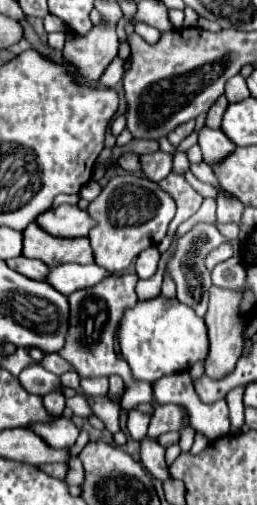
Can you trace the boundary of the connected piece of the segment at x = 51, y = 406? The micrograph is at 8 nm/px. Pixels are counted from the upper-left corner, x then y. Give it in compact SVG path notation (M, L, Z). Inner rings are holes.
M54 390L54 392L46 394L44 396L44 404L46 404L46 410L60 414L60 408L64 408L64 396L62 396L62 392Z

